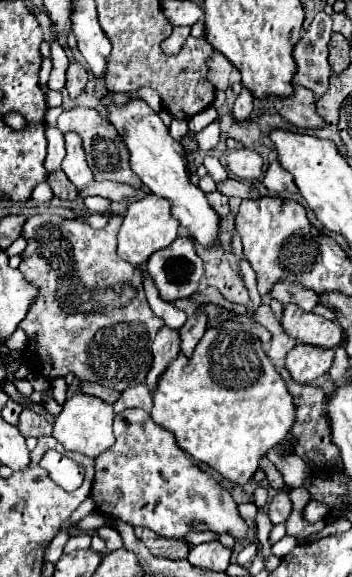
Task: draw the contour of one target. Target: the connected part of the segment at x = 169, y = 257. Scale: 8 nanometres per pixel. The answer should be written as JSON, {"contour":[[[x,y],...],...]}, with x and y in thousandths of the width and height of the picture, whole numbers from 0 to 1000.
{"contour":[[[509,409],[486,426],[440,437],[418,454],[463,520],[537,516],[565,503],[577,482],[577,451],[554,437],[537,409]]]}

